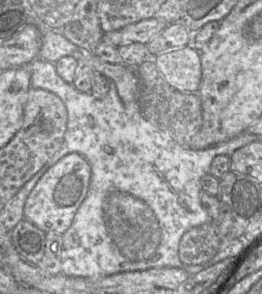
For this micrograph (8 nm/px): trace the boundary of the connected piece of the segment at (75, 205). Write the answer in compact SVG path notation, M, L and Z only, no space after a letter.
M79 153L67 154L43 174L30 192L24 205L24 218L45 233L63 235L87 195L90 178L89 162Z

